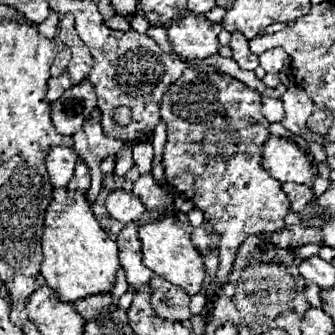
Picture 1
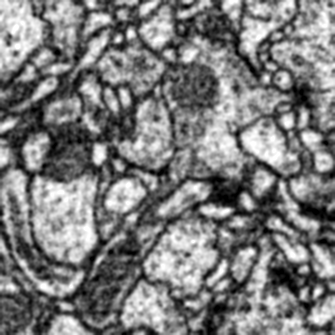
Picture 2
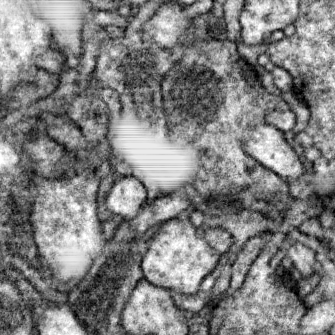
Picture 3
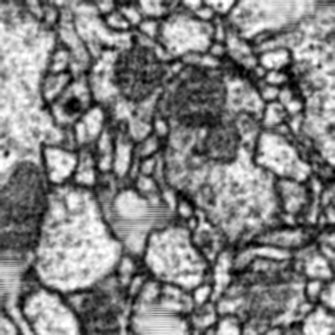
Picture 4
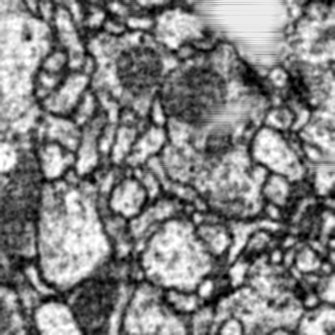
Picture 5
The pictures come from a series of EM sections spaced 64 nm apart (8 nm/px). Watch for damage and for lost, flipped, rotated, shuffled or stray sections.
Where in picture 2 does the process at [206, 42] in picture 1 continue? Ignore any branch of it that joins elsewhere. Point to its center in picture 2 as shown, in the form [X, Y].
[158, 32]

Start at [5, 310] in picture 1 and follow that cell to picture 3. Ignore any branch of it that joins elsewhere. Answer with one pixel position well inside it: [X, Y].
[2, 319]

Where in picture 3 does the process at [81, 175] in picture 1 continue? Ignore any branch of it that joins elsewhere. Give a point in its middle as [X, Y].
[95, 127]

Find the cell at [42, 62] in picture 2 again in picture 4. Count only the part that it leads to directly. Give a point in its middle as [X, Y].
[59, 63]

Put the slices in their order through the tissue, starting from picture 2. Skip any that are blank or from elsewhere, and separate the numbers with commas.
2, 3, 5, 4, 1

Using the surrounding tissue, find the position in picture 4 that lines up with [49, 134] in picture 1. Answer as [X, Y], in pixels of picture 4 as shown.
[51, 135]

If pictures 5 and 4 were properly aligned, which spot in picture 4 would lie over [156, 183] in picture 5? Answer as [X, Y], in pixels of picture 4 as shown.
[155, 188]

